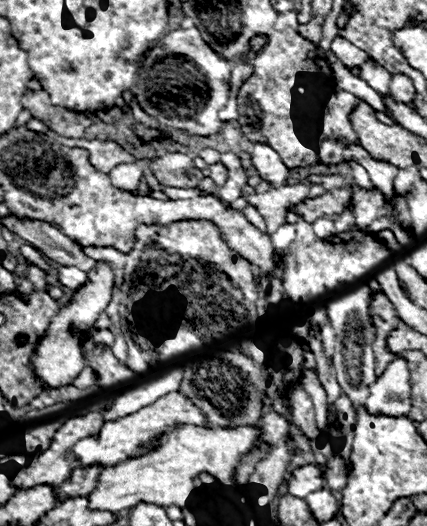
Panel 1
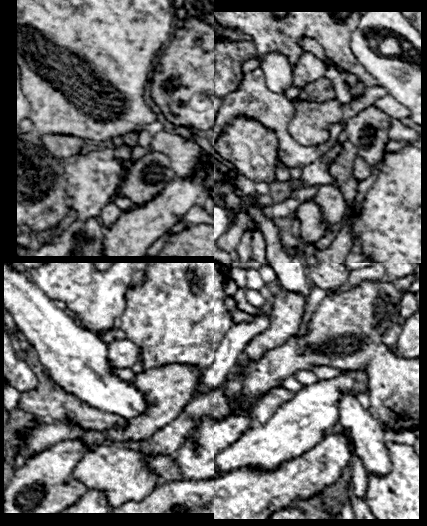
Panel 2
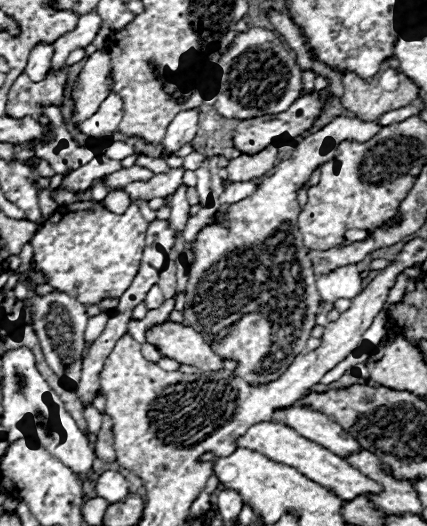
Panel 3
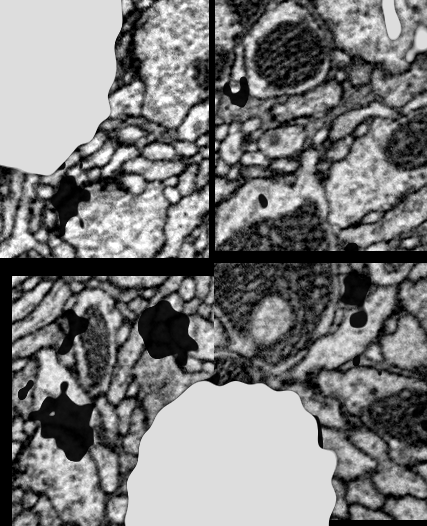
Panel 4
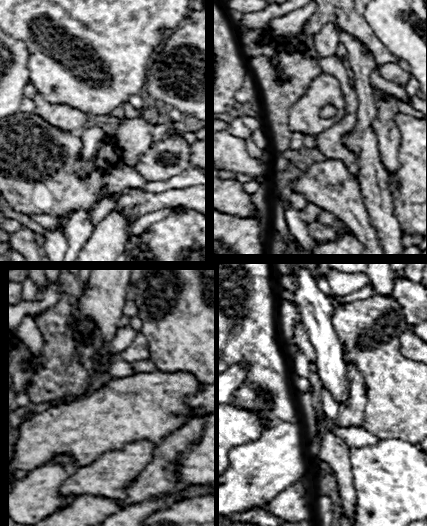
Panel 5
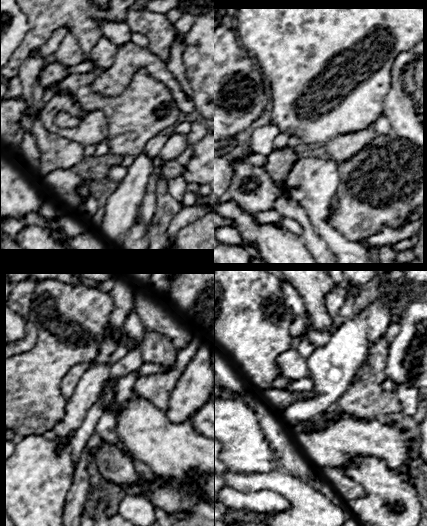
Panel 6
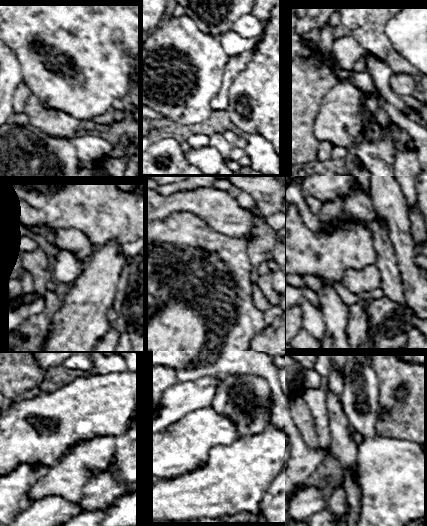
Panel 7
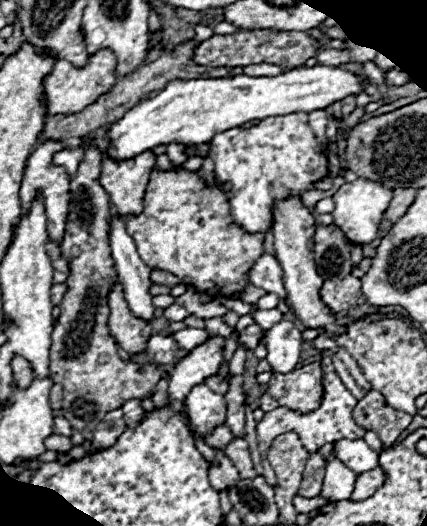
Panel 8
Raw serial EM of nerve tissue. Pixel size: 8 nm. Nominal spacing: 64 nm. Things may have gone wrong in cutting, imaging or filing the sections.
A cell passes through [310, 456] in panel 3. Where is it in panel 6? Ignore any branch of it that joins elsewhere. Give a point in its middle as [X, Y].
[242, 449]

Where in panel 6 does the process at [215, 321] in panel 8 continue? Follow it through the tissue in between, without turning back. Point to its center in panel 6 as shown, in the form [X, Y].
[148, 204]

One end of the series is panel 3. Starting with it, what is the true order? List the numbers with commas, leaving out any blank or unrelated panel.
3, 4, 1, 7, 5, 6, 2, 8

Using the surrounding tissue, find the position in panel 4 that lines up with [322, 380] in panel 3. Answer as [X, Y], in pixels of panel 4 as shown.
[340, 366]

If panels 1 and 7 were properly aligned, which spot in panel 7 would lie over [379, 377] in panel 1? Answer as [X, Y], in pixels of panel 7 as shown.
[383, 397]

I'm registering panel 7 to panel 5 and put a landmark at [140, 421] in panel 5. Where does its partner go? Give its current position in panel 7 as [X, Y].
[110, 420]

